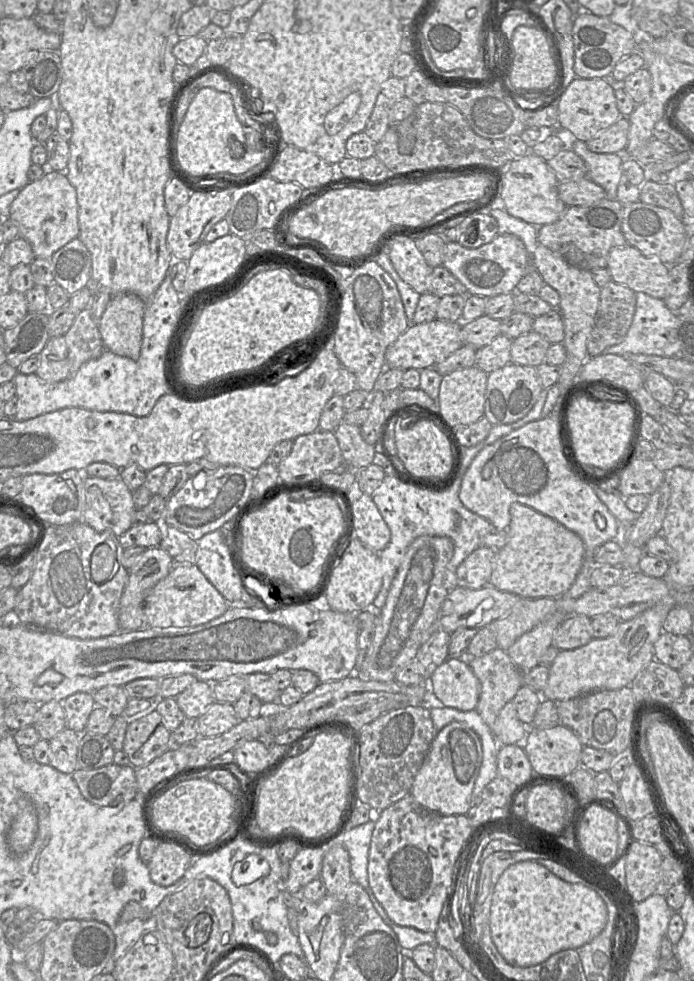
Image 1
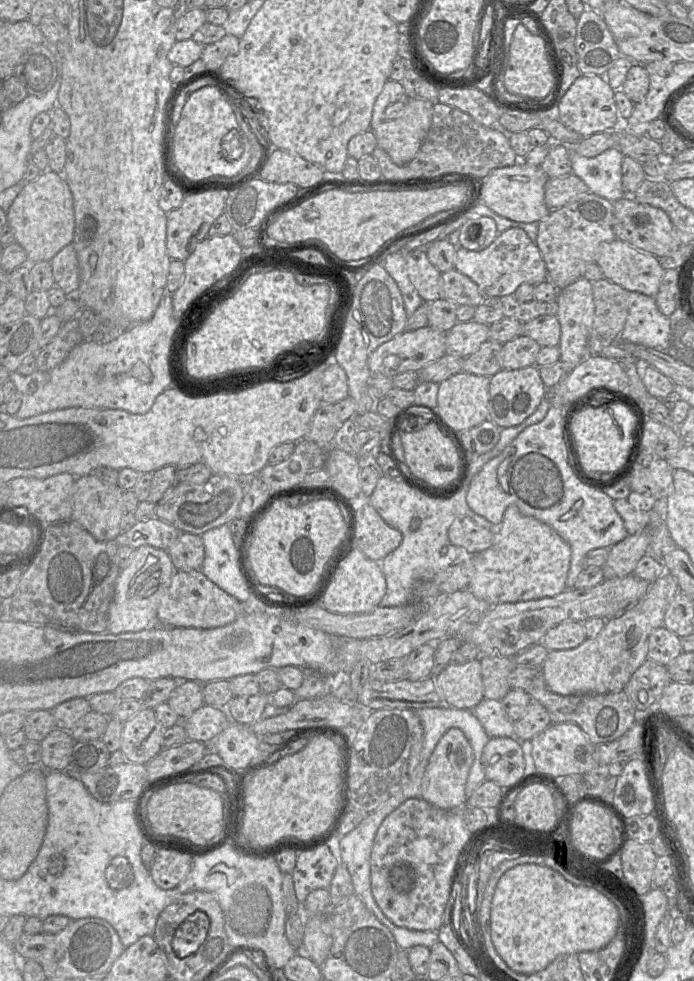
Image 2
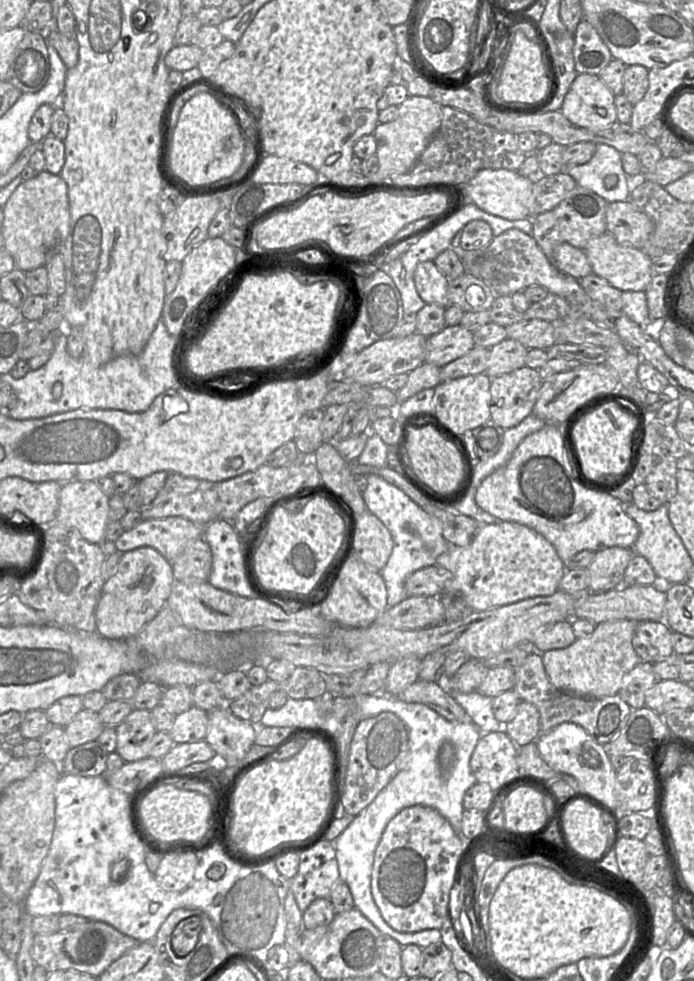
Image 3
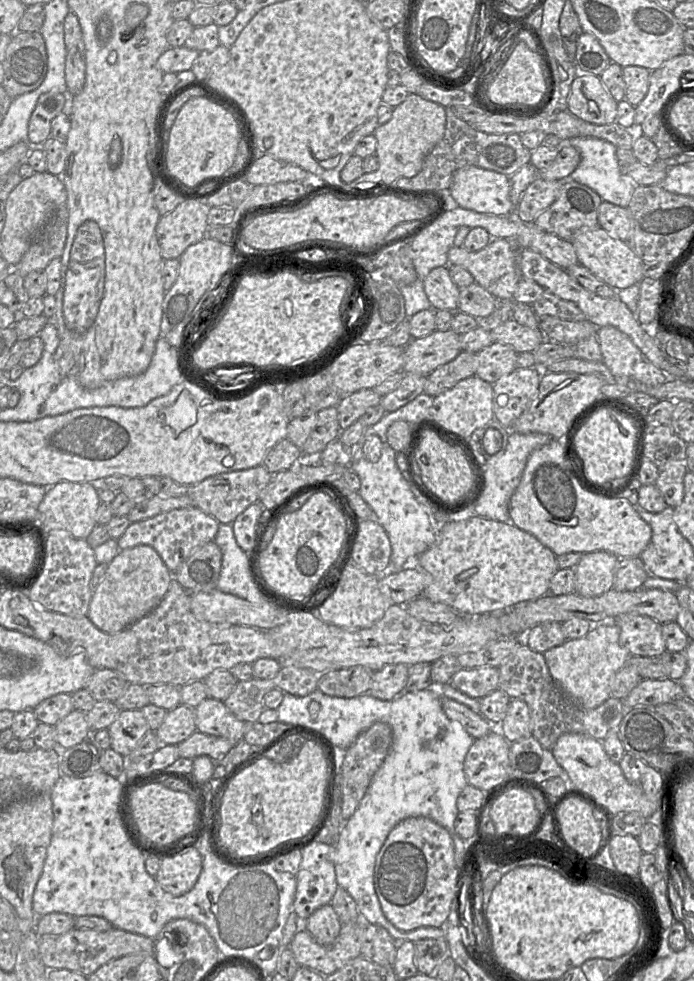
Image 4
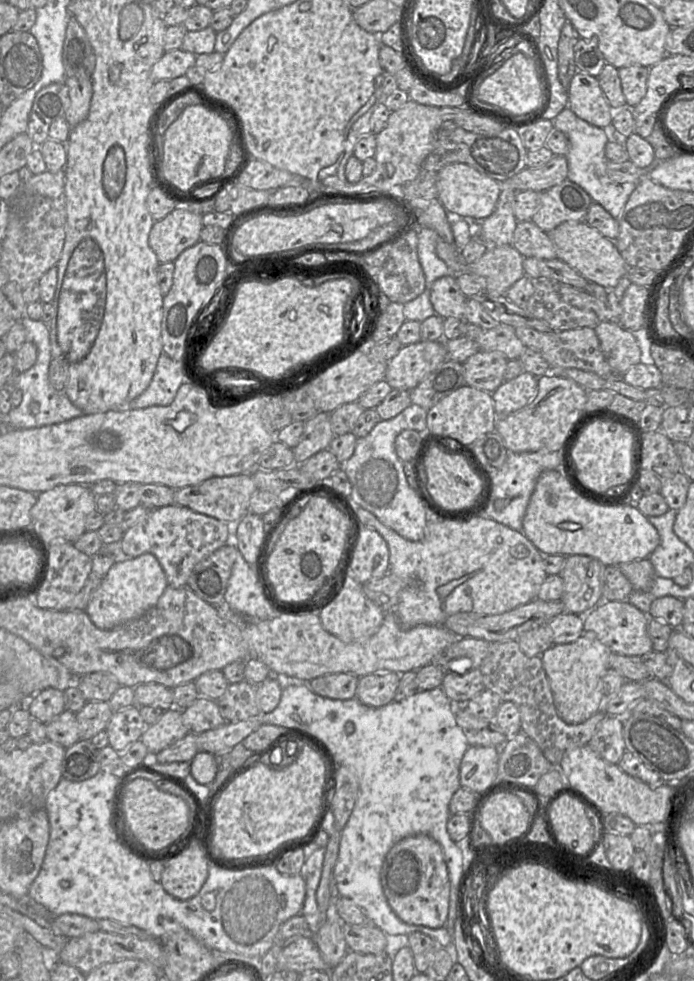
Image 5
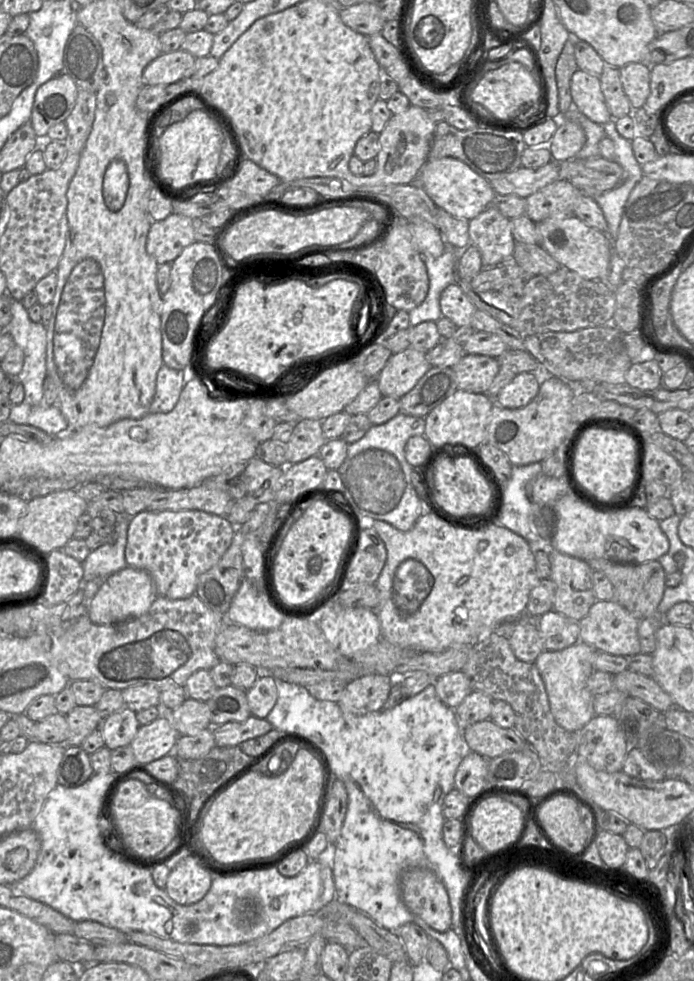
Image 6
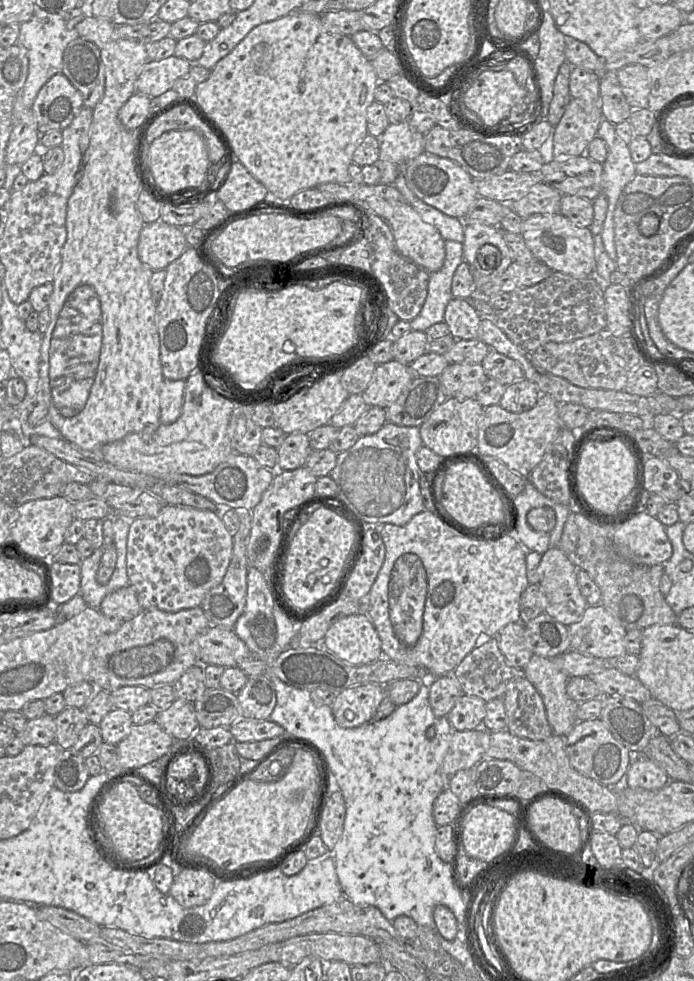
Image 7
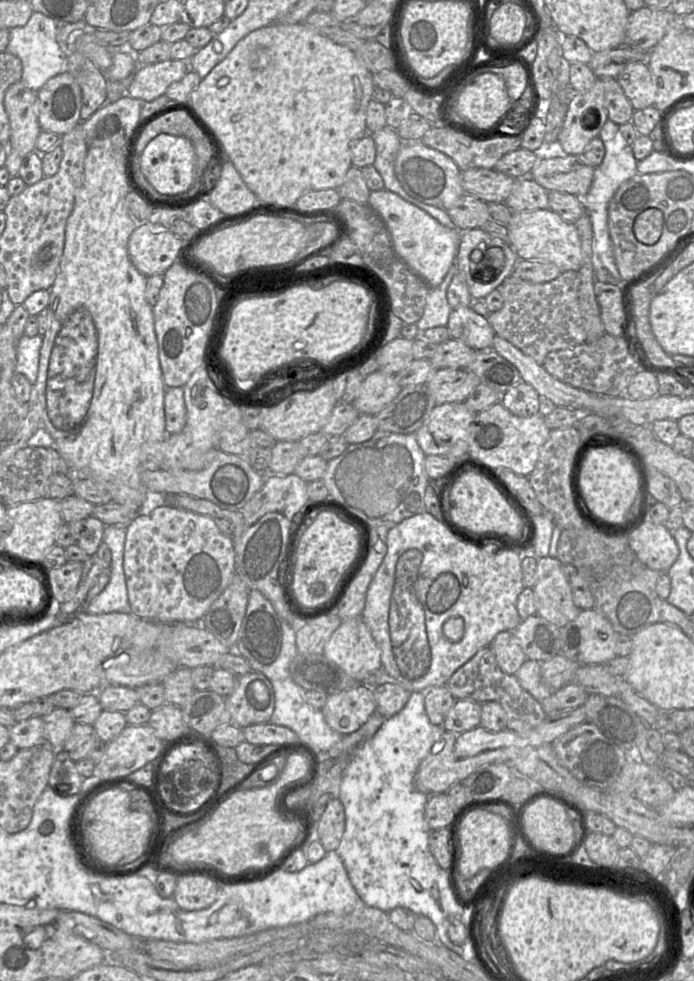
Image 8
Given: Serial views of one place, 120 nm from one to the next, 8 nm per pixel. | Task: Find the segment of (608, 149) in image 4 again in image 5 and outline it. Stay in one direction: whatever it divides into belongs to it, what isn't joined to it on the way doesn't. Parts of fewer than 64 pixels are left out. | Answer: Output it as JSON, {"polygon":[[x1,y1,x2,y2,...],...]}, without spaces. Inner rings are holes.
{"polygon":[[569,107,564,108,552,121,554,129,564,133,568,139,568,151,566,153,568,162,567,179,582,187,591,196,593,202,599,203,615,219,619,220,624,206,637,184,632,182,616,183,608,177,607,164,609,160,605,156,605,147,609,140,616,140,624,145,624,140,627,137,620,137,613,129,612,122,609,129,596,127,579,118]]}

